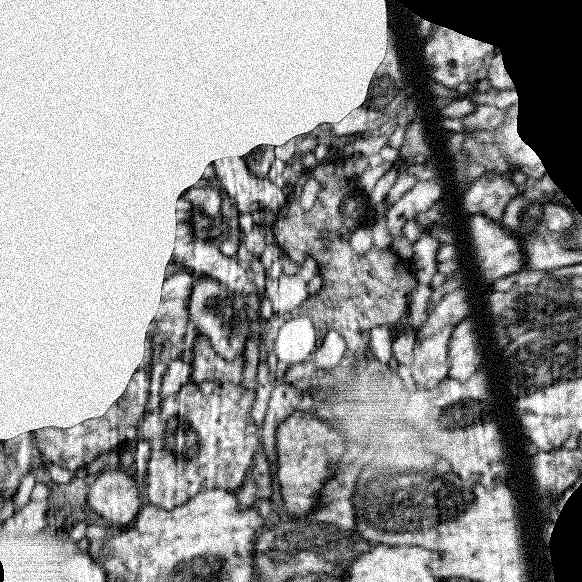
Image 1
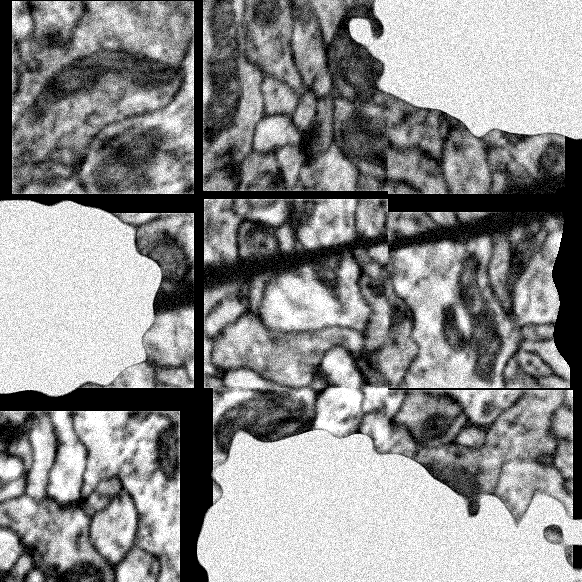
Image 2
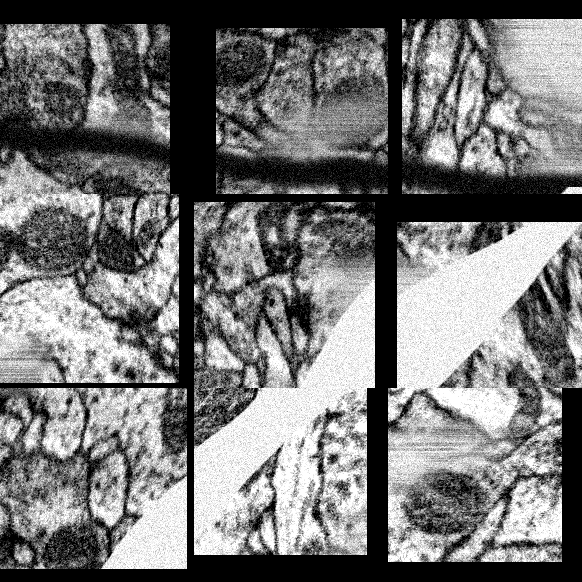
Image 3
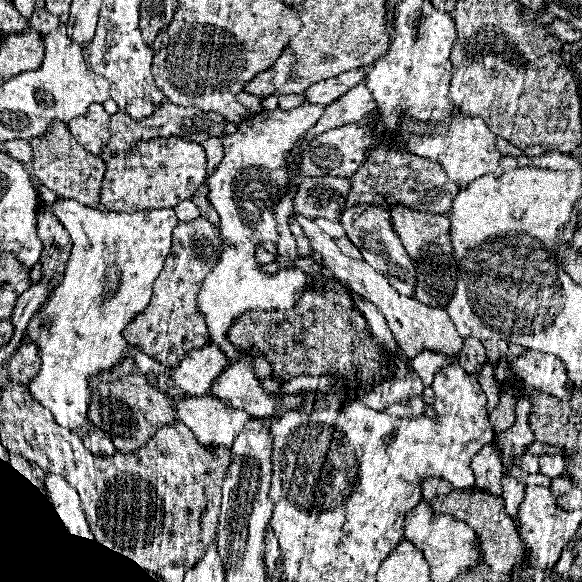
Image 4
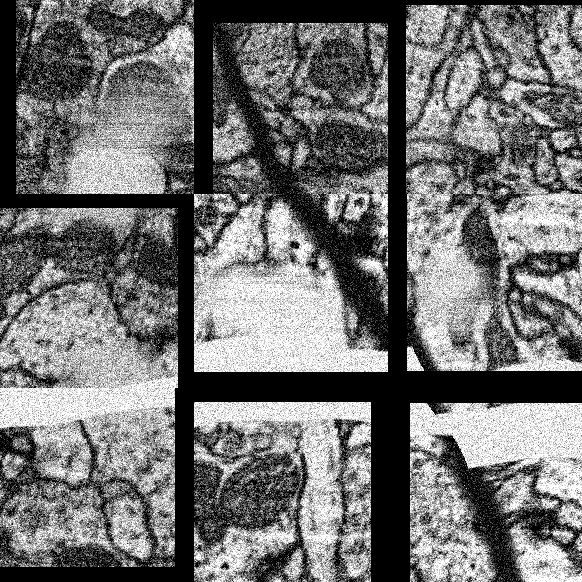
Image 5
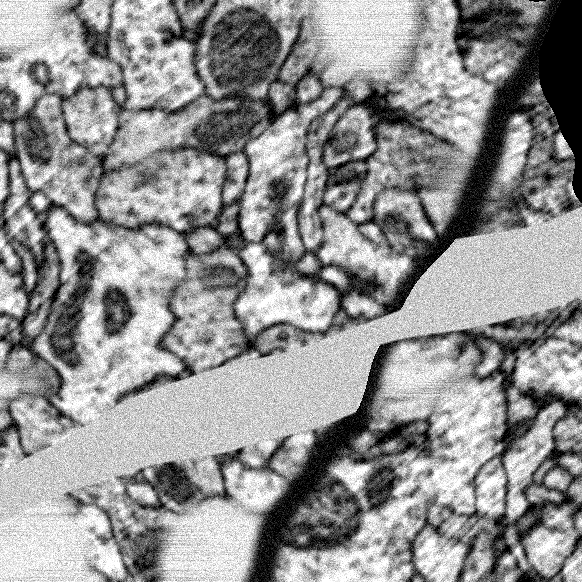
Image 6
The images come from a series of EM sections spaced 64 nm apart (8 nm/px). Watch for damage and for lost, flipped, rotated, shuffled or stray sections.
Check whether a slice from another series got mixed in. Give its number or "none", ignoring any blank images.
1

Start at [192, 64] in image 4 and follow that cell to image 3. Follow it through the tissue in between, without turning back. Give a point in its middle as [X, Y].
[350, 62]

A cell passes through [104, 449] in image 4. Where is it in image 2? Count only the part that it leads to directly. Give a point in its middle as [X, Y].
[471, 436]

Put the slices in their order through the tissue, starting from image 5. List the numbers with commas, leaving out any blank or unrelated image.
5, 3, 2, 6, 4

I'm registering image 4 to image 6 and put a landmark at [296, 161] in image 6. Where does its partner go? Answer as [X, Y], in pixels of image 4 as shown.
[270, 164]

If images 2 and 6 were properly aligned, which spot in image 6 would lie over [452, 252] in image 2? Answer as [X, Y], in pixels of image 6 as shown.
[104, 237]

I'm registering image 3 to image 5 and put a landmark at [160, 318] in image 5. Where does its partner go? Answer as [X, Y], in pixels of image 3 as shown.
[131, 307]

